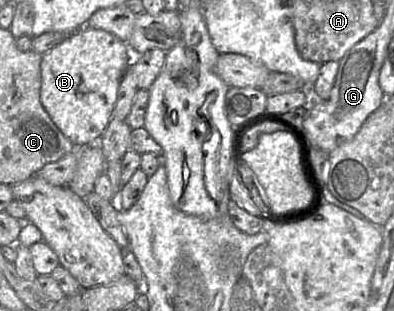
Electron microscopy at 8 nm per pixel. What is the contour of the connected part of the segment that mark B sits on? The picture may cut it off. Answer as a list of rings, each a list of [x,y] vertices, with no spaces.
[[[84,26],[49,52],[41,61],[41,103],[58,129],[75,145],[97,144],[113,116],[114,105],[121,79],[130,66],[134,55],[127,43],[115,35]]]

